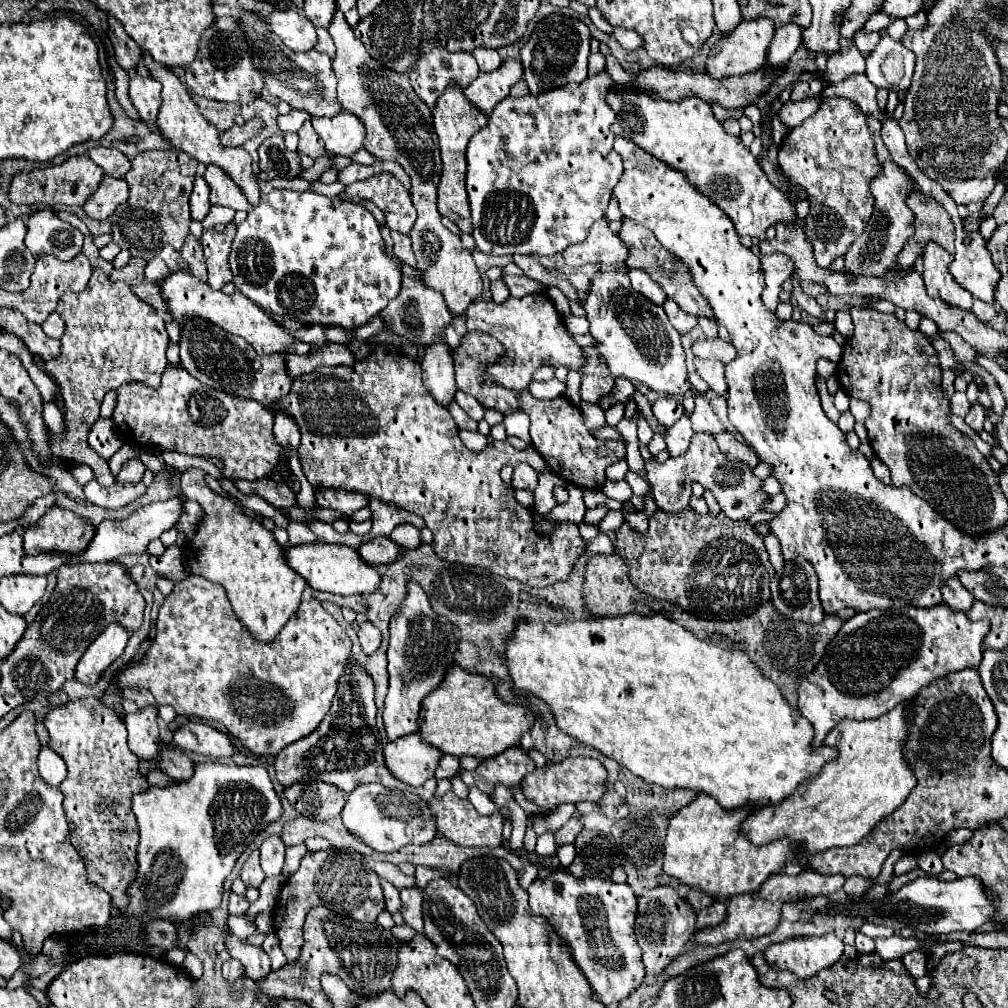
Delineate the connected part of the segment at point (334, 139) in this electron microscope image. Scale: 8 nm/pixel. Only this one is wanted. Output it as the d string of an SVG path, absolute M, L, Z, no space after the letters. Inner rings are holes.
M341 111L335 117L313 117L311 123L329 153L351 157L363 147L365 127L349 111Z

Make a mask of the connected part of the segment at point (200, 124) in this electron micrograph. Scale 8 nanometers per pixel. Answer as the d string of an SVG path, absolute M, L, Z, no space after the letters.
M143 51L143 63L149 67L149 73L153 79L157 79L161 85L163 85L163 107L161 107L161 113L159 113L159 119L157 119L157 125L163 133L165 139L169 139L179 151L195 157L199 163L205 163L205 165L217 165L221 167L227 175L231 175L231 179L235 179L235 183L243 189L245 197L249 199L251 205L259 203L259 185L257 185L257 179L255 179L255 173L253 173L253 161L249 157L249 153L243 149L243 147L225 147L219 143L219 137L221 137L221 131L211 125L197 109L197 105L193 103L187 87L173 75L173 71L169 67L163 67L159 63L155 63L145 51Z

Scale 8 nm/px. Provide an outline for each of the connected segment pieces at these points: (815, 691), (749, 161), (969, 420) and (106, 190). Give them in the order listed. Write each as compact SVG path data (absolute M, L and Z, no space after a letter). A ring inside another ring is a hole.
M939 603L939 607L901 607L901 609L871 609L857 613L845 621L817 669L799 683L797 709L815 727L815 747L819 747L825 735L843 719L875 719L903 701L915 699L919 691L931 681L945 677L961 669L973 669L981 663L983 639L989 633L989 621L969 621L965 613Z
M609 91L607 103L617 115L611 131L631 139L655 159L663 159L675 171L683 171L695 191L707 195L733 221L735 231L745 237L765 239L765 229L777 221L795 221L795 209L759 167L755 155L741 143L737 135L729 135L715 119L709 103L689 97L679 103L653 99L647 93L615 93Z
M979 405L971 407L969 415L965 417L965 423L967 423L973 431L983 431L983 421L985 421L985 411L983 411L983 407L979 407Z
M105 175L97 193L83 205L83 209L91 219L105 221L113 215L115 207L127 201L127 195L129 195L129 187L125 179L115 179Z

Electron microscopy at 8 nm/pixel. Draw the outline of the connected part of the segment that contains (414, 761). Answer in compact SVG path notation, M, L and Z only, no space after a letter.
M419 733L405 735L385 745L385 763L391 773L413 787L421 787L435 775L443 753L425 743Z

